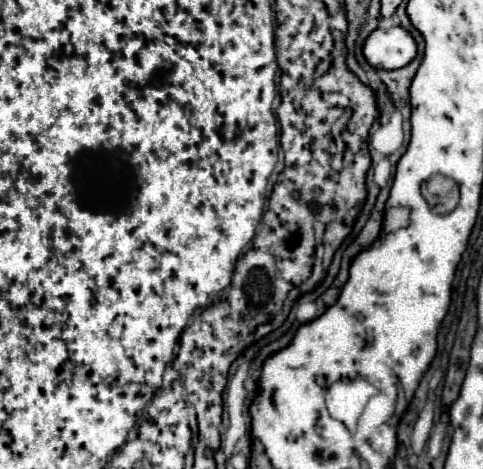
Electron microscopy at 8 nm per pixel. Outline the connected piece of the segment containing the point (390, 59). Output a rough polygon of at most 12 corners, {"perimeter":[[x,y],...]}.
{"perimeter":[[400,25],[366,37],[368,65],[394,71],[416,57],[416,41]]}

